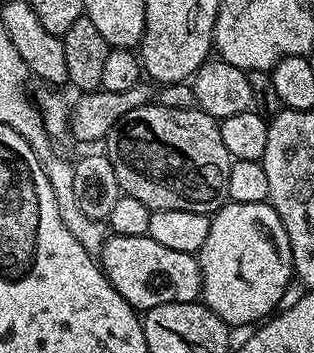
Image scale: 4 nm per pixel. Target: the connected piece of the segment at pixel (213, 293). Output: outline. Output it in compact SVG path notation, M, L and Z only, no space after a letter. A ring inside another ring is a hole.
M270 202L224 203L211 215L209 237L205 237L205 245L201 245L197 258L203 281L202 302L231 329L266 320L284 302L282 299L287 291L287 282L293 279L289 237L285 233L285 225L281 225L281 217L277 217Z

